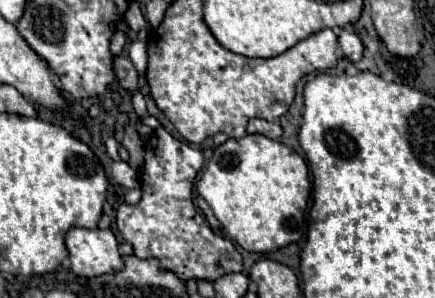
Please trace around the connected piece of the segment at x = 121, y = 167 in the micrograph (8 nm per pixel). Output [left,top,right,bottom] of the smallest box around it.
[111,160,139,188]

